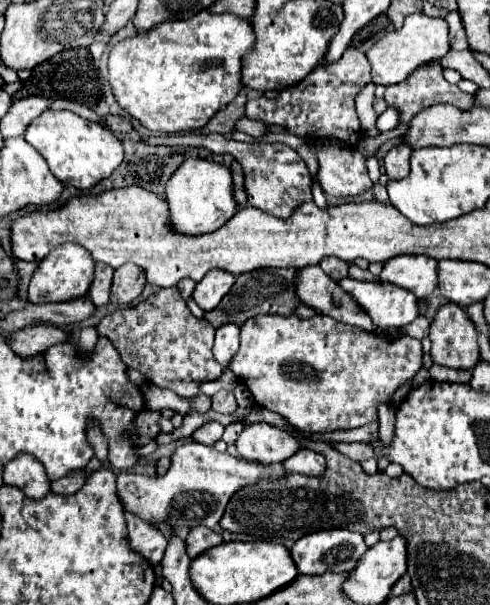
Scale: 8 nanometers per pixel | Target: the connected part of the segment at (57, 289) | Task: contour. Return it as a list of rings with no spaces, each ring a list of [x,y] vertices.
[[[64,243],[58,245],[46,259],[40,261],[30,287],[28,287],[28,301],[70,301],[74,297],[82,297],[88,293],[88,287],[94,277],[94,259],[82,245]]]

